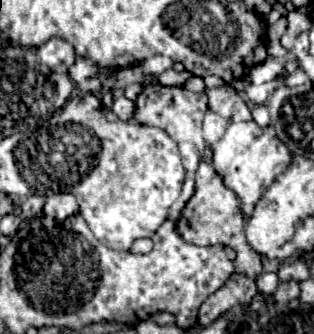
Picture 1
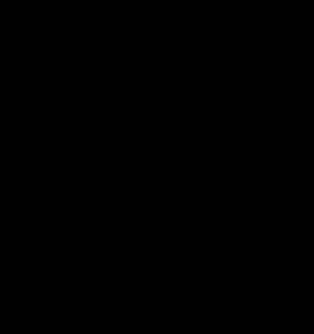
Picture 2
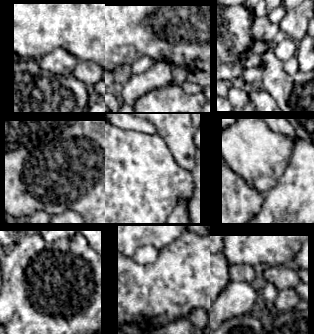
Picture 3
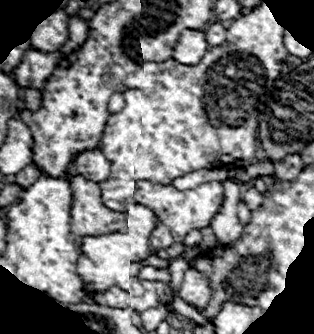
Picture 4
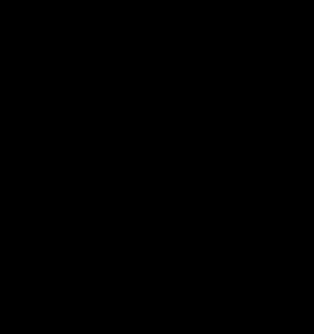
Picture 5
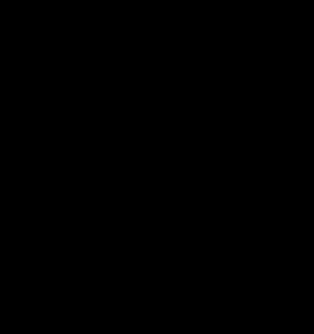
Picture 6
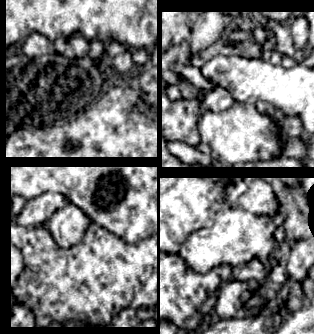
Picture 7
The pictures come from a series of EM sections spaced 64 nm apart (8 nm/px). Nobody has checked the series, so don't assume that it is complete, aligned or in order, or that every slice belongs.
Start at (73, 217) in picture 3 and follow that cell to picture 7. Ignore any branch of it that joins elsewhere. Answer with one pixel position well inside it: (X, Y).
(68, 227)

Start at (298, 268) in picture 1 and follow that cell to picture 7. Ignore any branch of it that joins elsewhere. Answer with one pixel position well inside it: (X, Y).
(255, 270)

